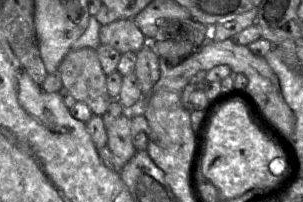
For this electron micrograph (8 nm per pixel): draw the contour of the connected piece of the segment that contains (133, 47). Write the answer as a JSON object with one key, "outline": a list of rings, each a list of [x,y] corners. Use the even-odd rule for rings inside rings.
{"outline":[[[132,19],[116,20],[108,25],[101,25],[100,44],[110,46],[120,54],[137,53],[149,41]]]}

